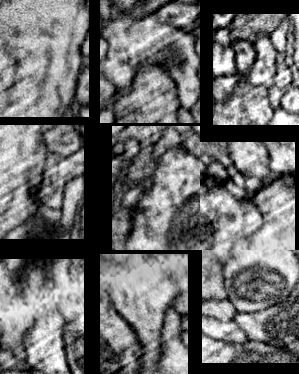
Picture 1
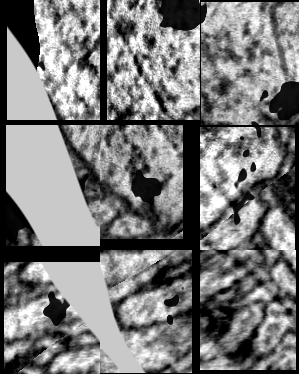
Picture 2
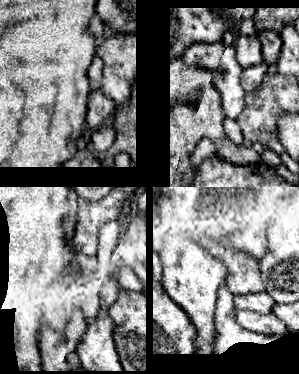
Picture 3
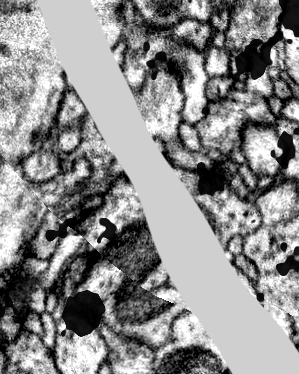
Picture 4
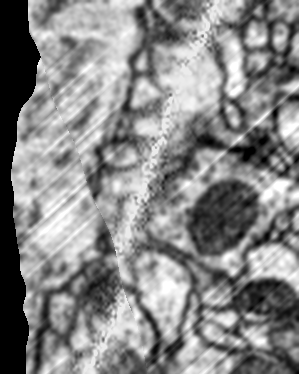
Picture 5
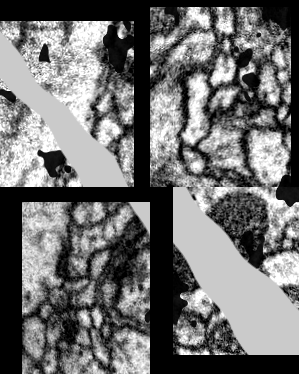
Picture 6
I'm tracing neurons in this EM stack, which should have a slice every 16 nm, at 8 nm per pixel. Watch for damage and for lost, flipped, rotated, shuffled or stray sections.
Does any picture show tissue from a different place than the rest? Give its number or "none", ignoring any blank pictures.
2

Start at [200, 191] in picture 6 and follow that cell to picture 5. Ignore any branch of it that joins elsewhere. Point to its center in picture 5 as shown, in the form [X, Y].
[225, 203]

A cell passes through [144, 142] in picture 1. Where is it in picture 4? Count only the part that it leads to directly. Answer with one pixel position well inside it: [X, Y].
[154, 112]

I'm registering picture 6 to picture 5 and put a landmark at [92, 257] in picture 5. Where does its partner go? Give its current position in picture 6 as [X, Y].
[53, 284]

